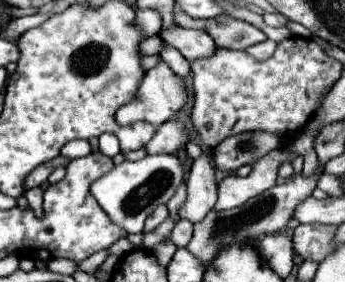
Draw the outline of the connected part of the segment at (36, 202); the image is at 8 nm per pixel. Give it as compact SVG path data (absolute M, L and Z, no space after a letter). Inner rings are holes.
M40 187L29 189L25 192L24 196L28 201L28 205L38 218L43 217L42 203L44 191Z

